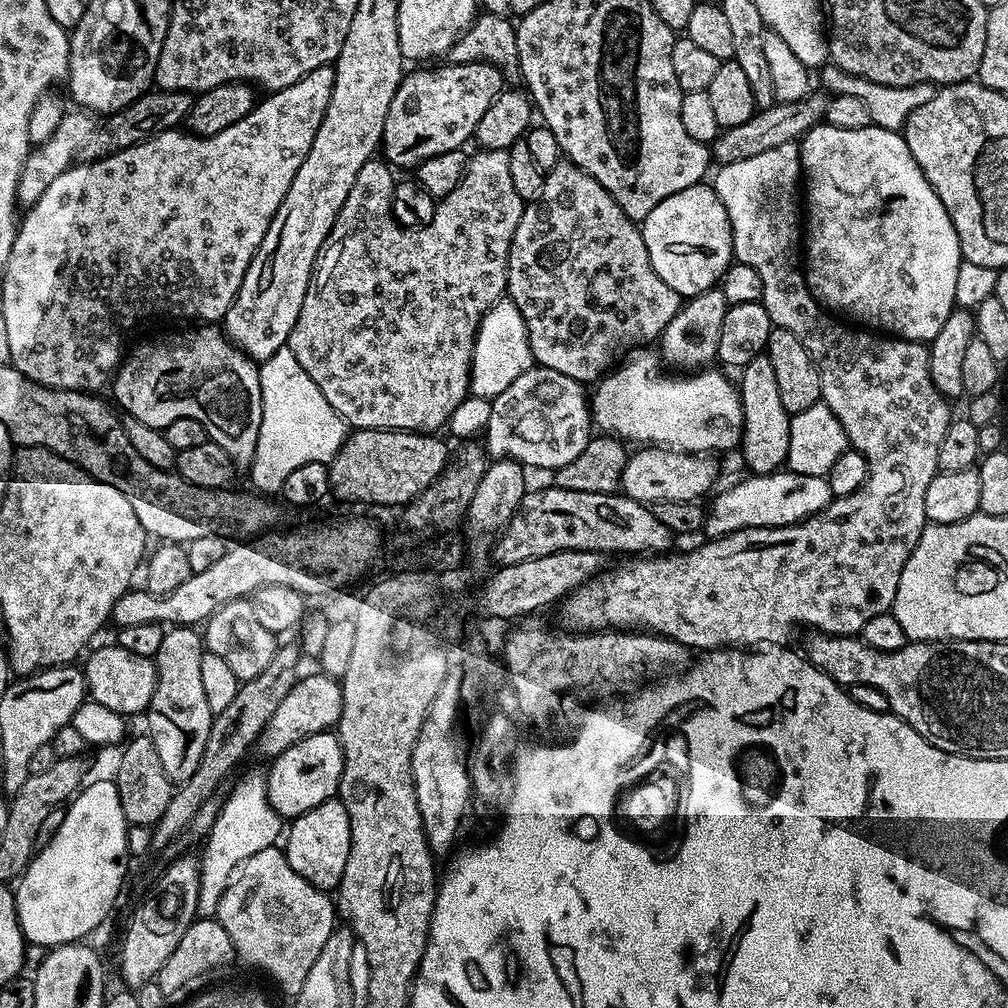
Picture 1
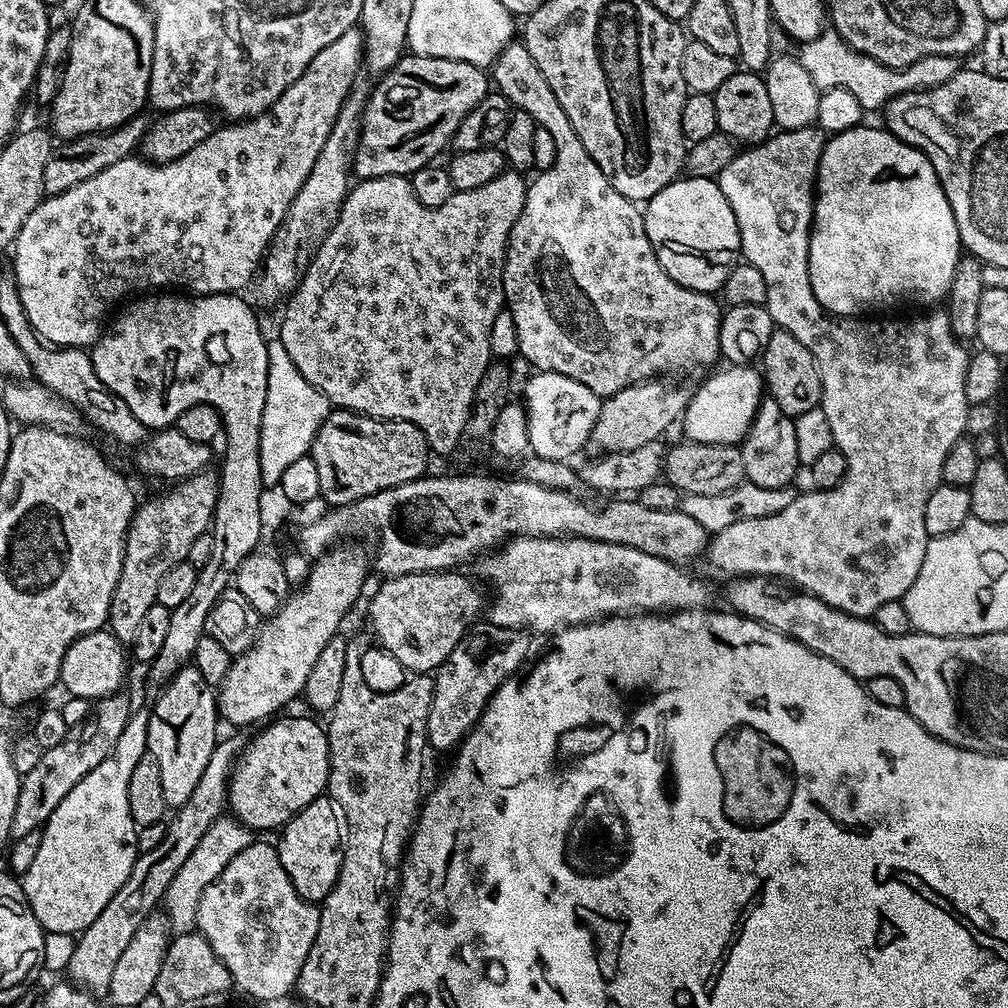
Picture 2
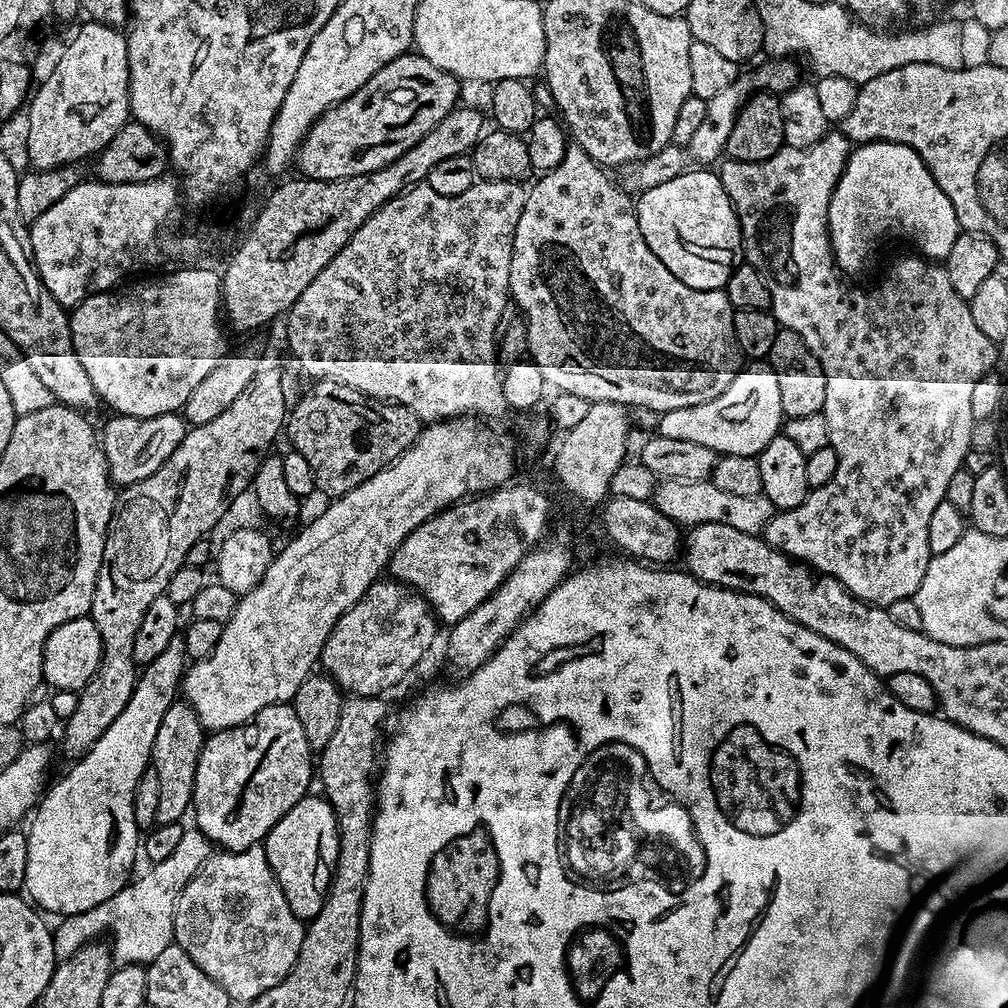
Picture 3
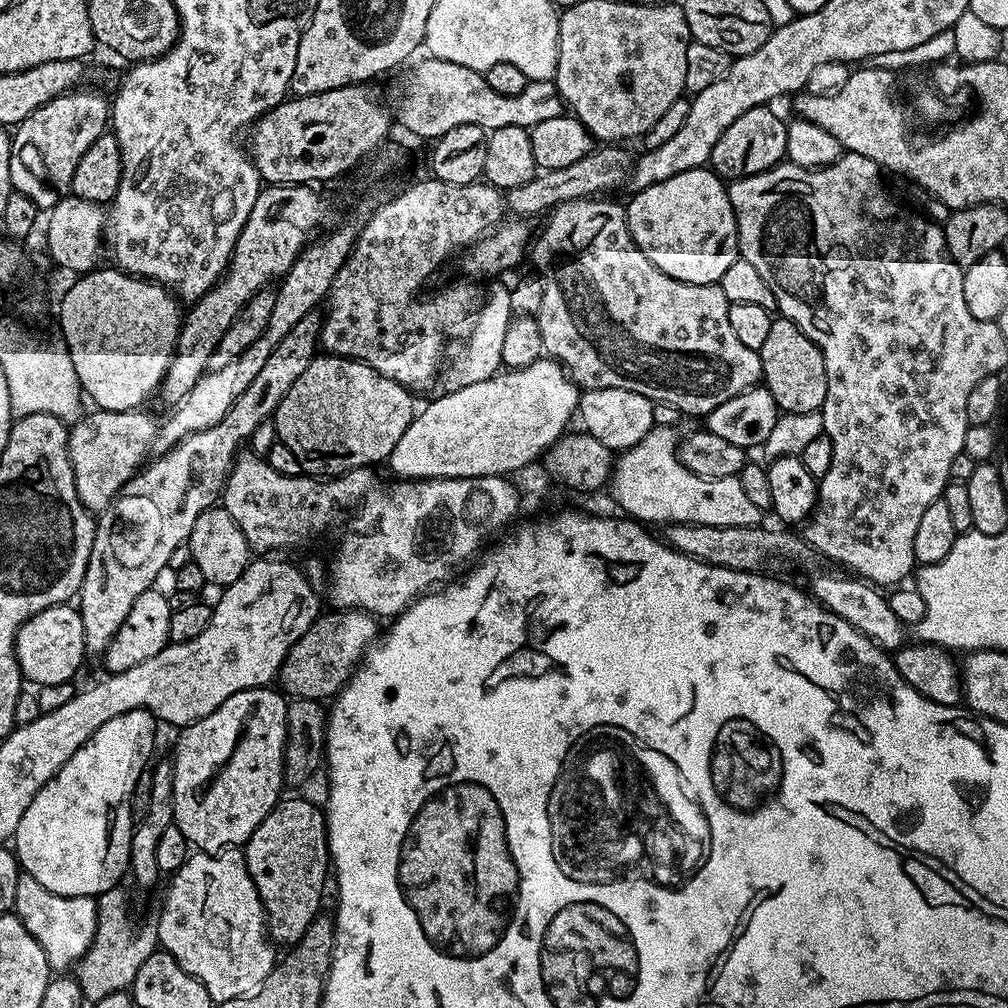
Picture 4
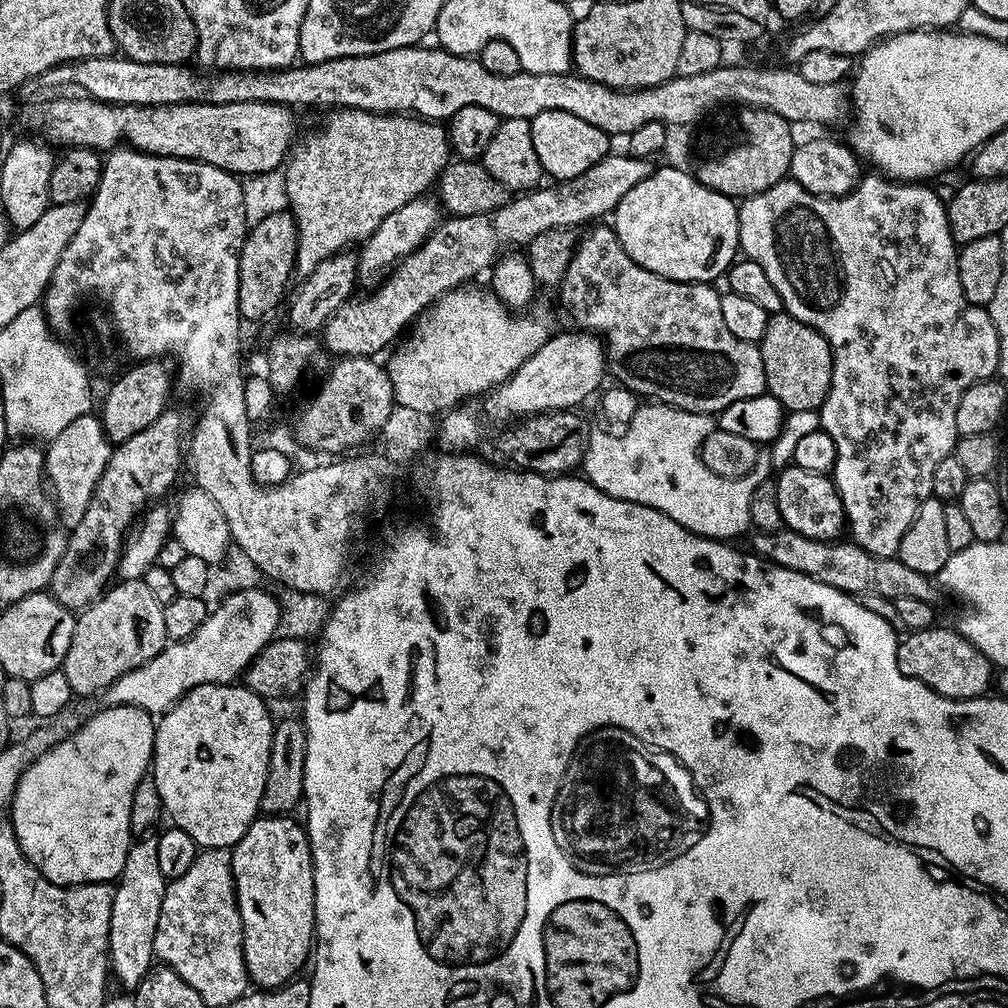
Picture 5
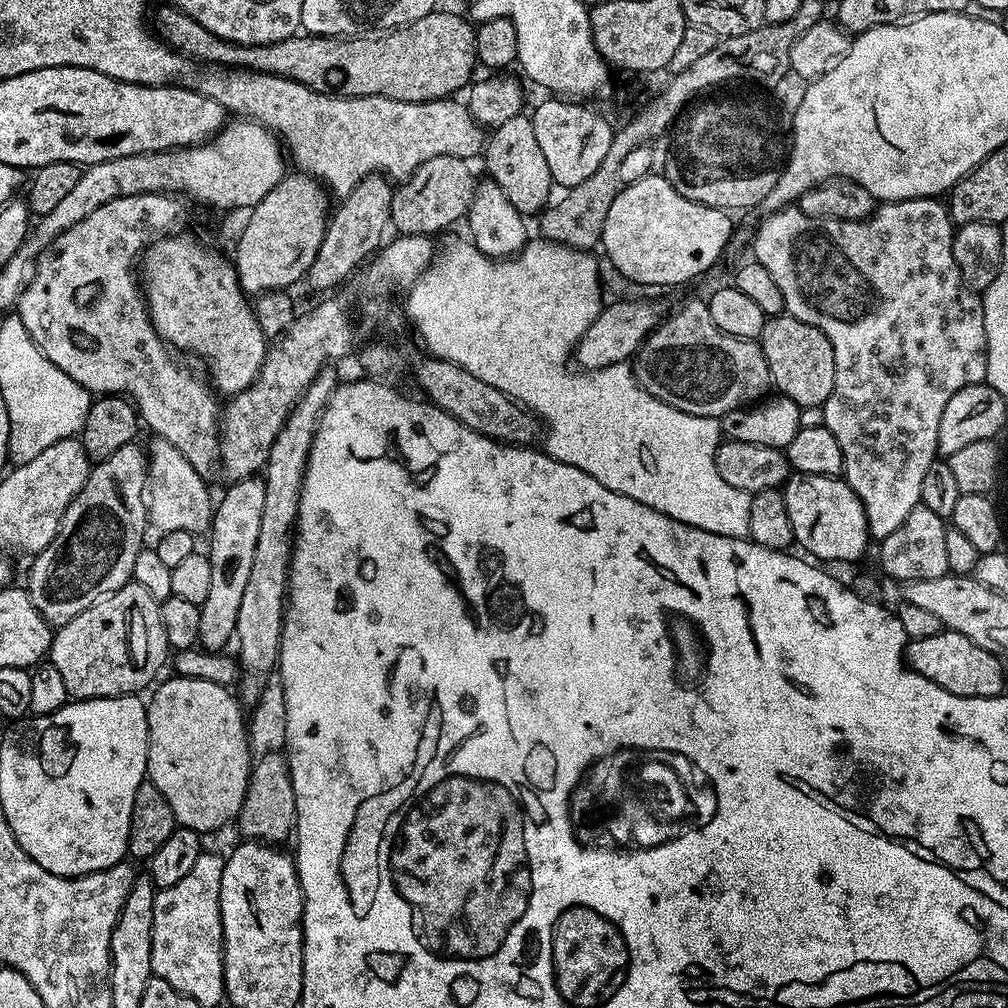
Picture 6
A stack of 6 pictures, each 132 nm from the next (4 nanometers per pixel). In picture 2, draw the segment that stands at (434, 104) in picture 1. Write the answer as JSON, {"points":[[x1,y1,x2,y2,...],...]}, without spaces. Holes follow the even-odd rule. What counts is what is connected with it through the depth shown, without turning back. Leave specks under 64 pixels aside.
{"points":[[405,54,390,69,379,77,373,92,366,96,364,115,360,118,360,134,356,138,354,151,350,156,350,168,357,172,360,180,379,176,406,176,425,168,437,159,436,155,452,143,452,136,458,130,462,118,490,91,490,76,485,69,470,62,434,58,433,56,413,56]]}

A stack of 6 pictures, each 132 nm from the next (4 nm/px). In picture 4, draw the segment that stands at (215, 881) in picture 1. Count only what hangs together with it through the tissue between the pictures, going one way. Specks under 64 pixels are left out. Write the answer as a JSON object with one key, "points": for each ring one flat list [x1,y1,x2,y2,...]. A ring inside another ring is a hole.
{"points":[[117,886,95,897,94,938,74,969,74,979,79,982,85,1001,88,1002,131,989,138,970,142,970,142,962,146,962,146,958,150,958,150,954,158,948,155,923,136,924,132,908,128,905,128,896,122,889,123,887]]}

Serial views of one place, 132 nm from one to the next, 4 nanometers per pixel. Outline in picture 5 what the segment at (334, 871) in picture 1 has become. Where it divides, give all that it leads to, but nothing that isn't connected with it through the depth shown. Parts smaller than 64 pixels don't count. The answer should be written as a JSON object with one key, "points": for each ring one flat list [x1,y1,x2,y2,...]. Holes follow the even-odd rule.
{"points":[[283,815,258,818,237,842,232,853,232,877,236,887,238,914,242,918,244,935,244,961,249,981,257,989,271,990,289,984,301,975,310,960,316,935,314,910,314,866,308,834,303,823,295,824]]}

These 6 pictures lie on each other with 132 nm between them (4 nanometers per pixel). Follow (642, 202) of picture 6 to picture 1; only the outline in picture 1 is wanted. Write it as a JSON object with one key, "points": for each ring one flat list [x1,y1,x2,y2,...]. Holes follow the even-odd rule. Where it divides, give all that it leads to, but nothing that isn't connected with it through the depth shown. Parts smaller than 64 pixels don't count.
{"points":[[701,182,690,186,686,190,678,190,678,194,670,194,670,198,662,198,650,214,642,221,642,231,646,242,646,254,650,254,650,266,670,290,674,290,681,296,697,296,706,290,717,287,724,277,728,265,733,263,732,254,732,227,730,218,726,214,726,206,718,198,715,187]]}

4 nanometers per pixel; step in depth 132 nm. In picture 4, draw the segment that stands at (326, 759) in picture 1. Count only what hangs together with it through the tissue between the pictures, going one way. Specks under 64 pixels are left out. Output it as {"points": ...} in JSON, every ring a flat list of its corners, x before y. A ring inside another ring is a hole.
{"points":[[265,686,242,690,238,694,230,694,230,698,226,698,226,702,222,702,222,706,218,706,218,710,214,710,214,714,206,714,206,718,189,724,177,735,180,737,176,740,176,753,171,753,170,756,172,773,174,774,174,818,172,823,178,826,178,830,182,830,182,834,186,834,188,843,193,849,218,853,226,848,247,844,250,834,254,834,254,830,258,830,262,818,266,818,266,814,270,814,270,810,274,810,276,805,280,803,282,799,280,791,285,791,286,788,284,782,284,747,286,746,287,709,288,700,275,687]]}

